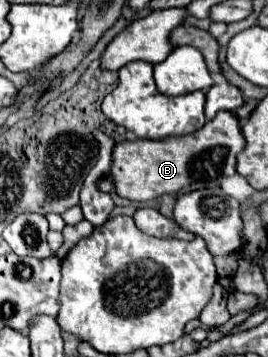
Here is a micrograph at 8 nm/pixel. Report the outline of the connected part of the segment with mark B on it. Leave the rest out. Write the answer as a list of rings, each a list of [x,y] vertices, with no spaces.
[[[219,112],[203,128],[199,128],[199,132],[187,136],[173,136],[167,140],[141,140],[141,138],[133,142],[123,140],[113,148],[113,162],[109,172],[109,178],[113,180],[113,192],[127,200],[147,202],[163,194],[187,194],[191,190],[217,188],[223,178],[235,174],[237,154],[243,150],[243,146],[245,146],[245,138],[241,134],[241,124],[231,112]]]

